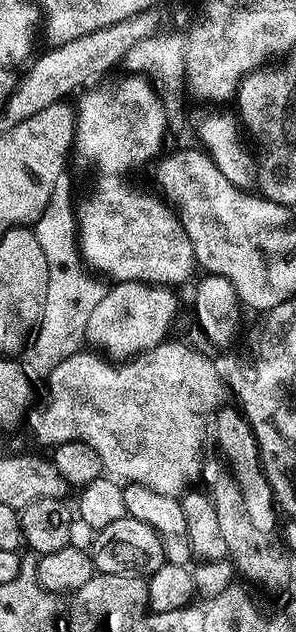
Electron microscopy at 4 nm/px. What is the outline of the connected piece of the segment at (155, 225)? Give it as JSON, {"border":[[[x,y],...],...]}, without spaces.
{"border":[[[109,190],[78,201],[75,233],[86,267],[98,275],[106,274],[101,276],[111,278],[114,283],[144,282],[177,288],[180,282],[187,281],[195,271],[191,240],[187,240],[174,207],[162,202],[133,190]]]}

